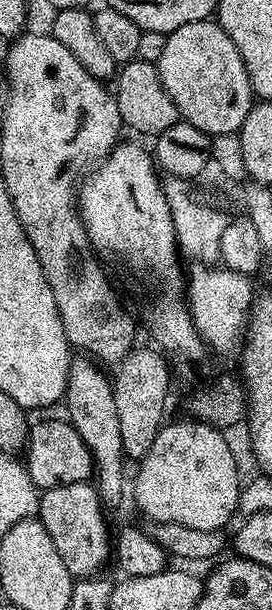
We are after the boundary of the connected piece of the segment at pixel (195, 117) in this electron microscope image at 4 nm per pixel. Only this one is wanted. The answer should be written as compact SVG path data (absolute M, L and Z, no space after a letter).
M201 19L171 31L166 36L164 53L160 53L156 66L160 81L164 81L164 89L168 89L168 97L172 97L179 116L185 122L196 125L196 129L205 135L238 133L256 104L248 69L236 45L232 45L232 37L224 33L217 21Z

